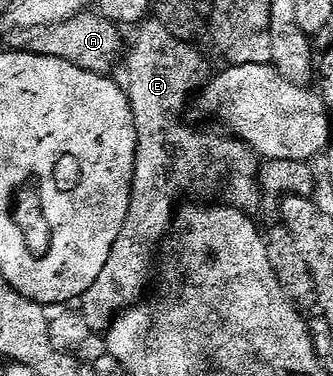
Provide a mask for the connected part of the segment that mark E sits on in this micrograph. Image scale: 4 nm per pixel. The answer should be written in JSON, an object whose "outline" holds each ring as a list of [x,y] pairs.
{"outline":[[[157,20],[150,22],[151,27],[142,26],[140,28],[141,33],[136,37],[132,47],[128,48],[126,52],[123,66],[127,69],[129,82],[127,89],[125,90],[127,98],[130,100],[130,109],[133,111],[134,119],[134,130],[137,131],[137,151],[134,152],[134,171],[133,171],[133,183],[130,187],[130,199],[129,199],[129,215],[125,215],[125,223],[121,227],[121,235],[117,235],[117,243],[113,243],[113,251],[109,251],[109,260],[105,262],[105,267],[101,267],[101,275],[97,275],[97,279],[89,291],[85,291],[82,297],[78,298],[77,301],[77,312],[82,317],[84,323],[86,323],[88,330],[92,334],[102,334],[104,331],[111,328],[112,321],[119,316],[120,313],[125,309],[130,309],[132,305],[136,304],[144,296],[143,288],[147,285],[147,276],[152,276],[153,265],[151,269],[151,260],[156,260],[157,257],[157,246],[162,244],[162,241],[166,238],[172,223],[174,222],[174,214],[178,206],[178,199],[181,195],[195,195],[197,199],[213,200],[218,204],[228,205],[231,208],[240,209],[246,214],[252,214],[253,211],[257,210],[261,199],[263,199],[263,192],[261,186],[261,165],[258,156],[252,152],[250,148],[239,138],[227,134],[222,130],[216,129],[197,129],[183,123],[183,115],[187,109],[187,103],[189,101],[189,93],[191,91],[196,92],[200,90],[203,85],[206,84],[208,77],[210,76],[211,70],[209,71],[209,65],[202,53],[195,47],[192,42],[181,41],[175,36],[170,35],[169,31],[166,31],[165,27],[160,24]]]}

